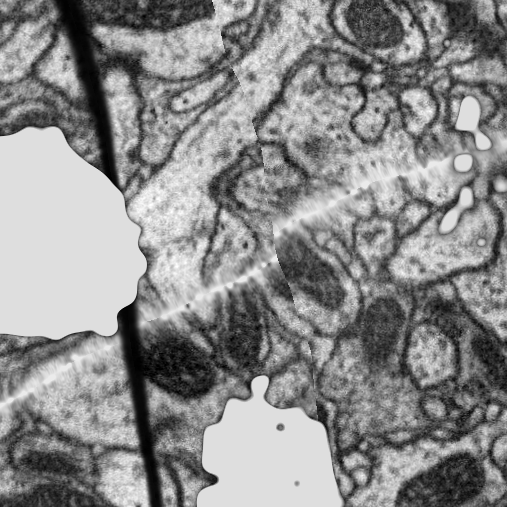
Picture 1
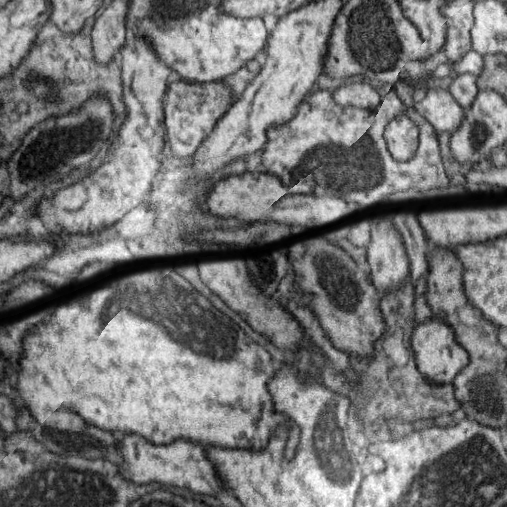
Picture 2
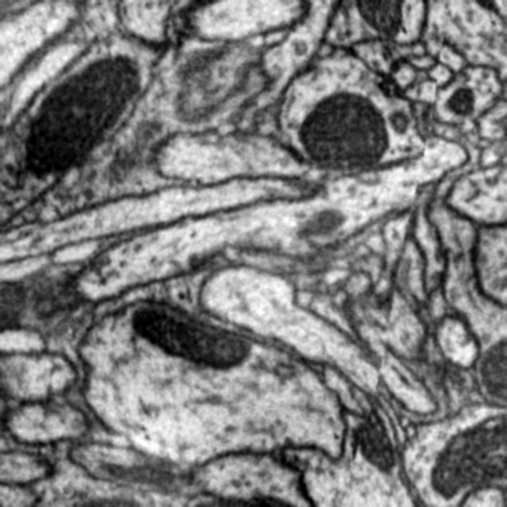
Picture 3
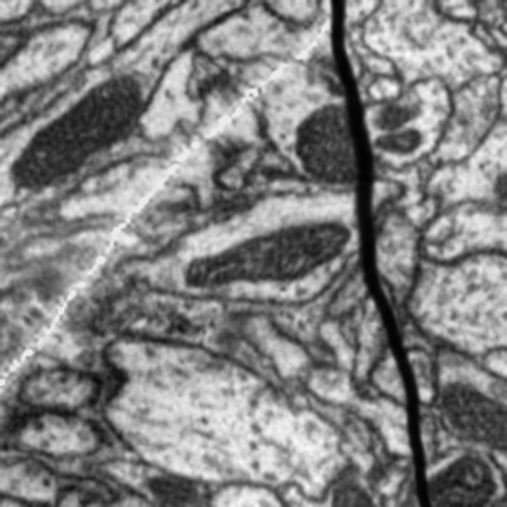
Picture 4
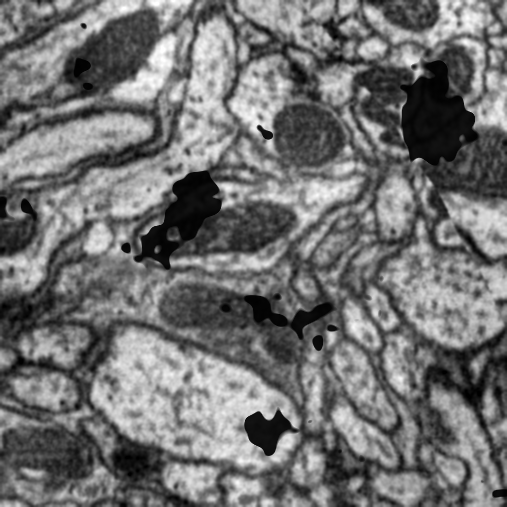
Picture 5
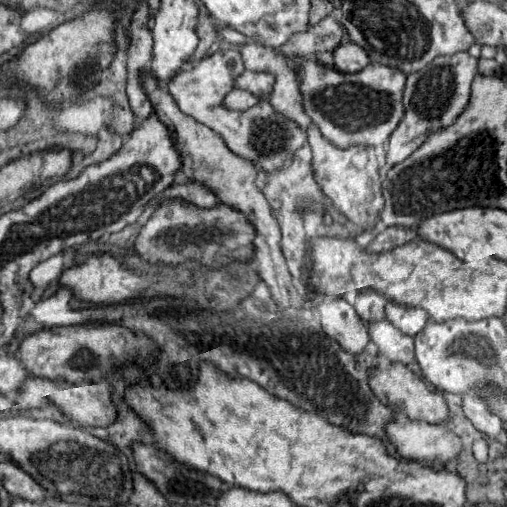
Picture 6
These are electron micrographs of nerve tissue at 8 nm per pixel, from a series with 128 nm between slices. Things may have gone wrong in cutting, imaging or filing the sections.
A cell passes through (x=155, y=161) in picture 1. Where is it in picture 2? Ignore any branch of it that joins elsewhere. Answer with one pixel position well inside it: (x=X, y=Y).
(x=193, y=110)

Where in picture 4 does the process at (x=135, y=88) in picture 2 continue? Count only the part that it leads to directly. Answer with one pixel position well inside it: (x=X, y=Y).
(x=141, y=11)

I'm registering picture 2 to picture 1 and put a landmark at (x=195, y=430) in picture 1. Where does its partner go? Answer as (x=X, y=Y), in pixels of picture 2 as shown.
(x=212, y=396)

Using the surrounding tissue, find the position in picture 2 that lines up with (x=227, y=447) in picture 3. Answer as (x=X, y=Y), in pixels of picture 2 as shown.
(x=190, y=435)

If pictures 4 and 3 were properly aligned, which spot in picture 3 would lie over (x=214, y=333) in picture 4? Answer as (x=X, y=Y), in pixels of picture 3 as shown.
(x=208, y=316)

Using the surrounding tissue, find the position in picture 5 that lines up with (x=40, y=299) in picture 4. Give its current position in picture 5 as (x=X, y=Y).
(x=15, y=240)

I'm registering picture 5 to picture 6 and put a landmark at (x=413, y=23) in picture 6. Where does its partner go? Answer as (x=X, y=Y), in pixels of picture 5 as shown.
(x=426, y=6)

